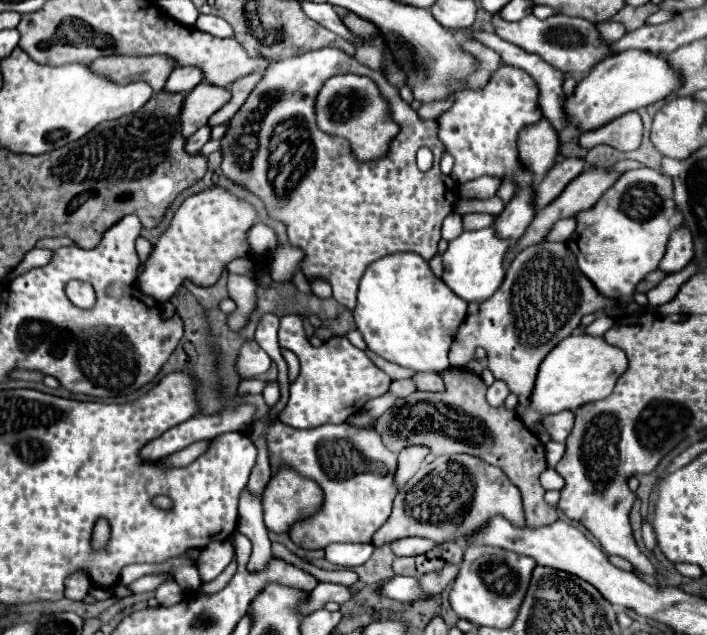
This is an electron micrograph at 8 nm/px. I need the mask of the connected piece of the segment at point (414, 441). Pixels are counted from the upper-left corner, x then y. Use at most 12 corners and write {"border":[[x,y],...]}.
{"border":[[468,369],[376,419],[384,445],[468,453],[520,489],[526,525],[556,521],[544,443],[492,407]]}

